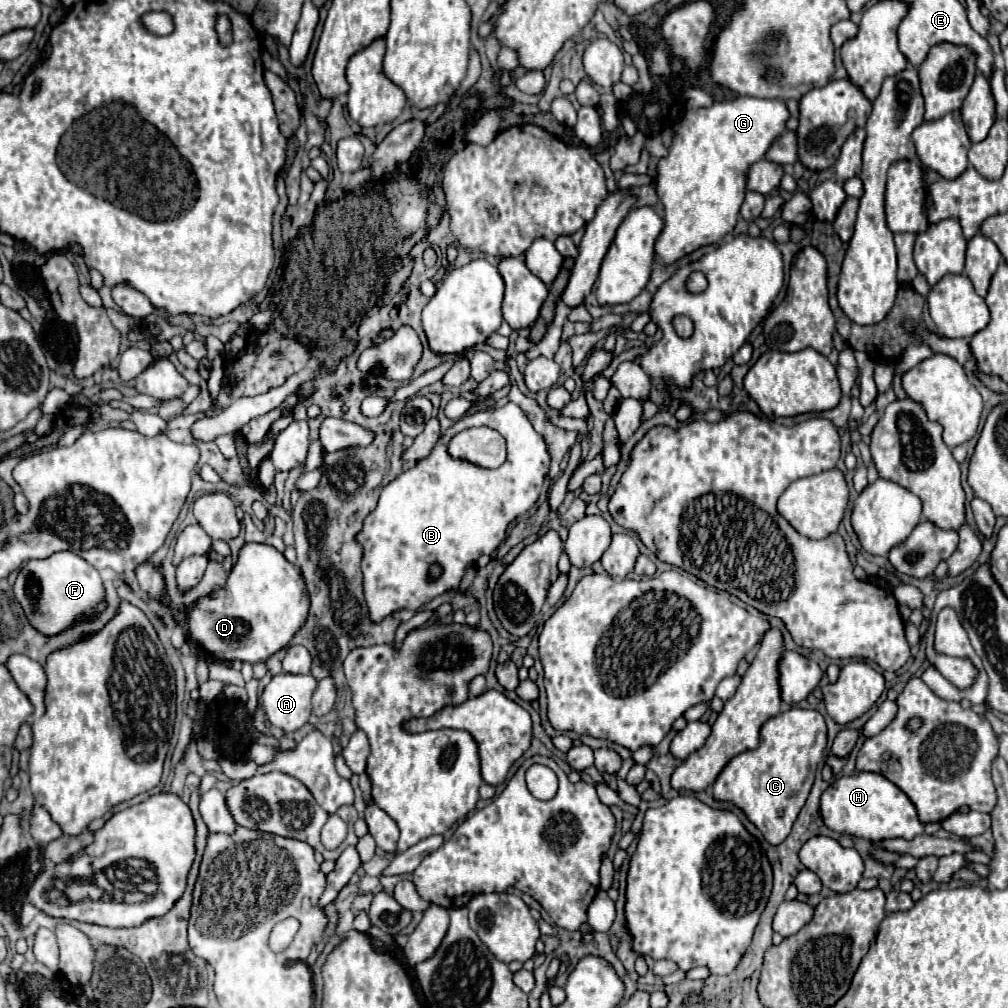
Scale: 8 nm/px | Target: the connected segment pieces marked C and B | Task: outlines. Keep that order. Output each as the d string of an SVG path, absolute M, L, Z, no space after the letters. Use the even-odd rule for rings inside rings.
M792 707L792 709L772 717L770 721L766 721L762 725L758 749L744 751L740 755L736 755L732 761L728 761L728 765L722 769L722 773L714 781L714 799L728 801L728 803L736 805L738 809L742 809L744 815L748 817L748 821L760 829L760 833L764 835L764 839L770 845L780 845L788 837L800 809L806 803L806 797L808 797L810 787L814 783L814 773L818 769L818 763L822 761L824 747L826 747L824 717L812 709Z
M506 403L504 407L476 411L454 421L446 429L446 433L438 439L436 447L424 461L418 461L414 467L402 471L392 483L388 483L382 489L376 509L366 515L364 527L358 533L358 543L364 547L364 557L362 557L364 597L372 623L380 623L380 619L400 609L418 611L434 597L446 591L458 591L460 581L466 575L468 567L472 567L480 555L496 551L500 543L506 539L508 525L518 515L524 515L538 501L548 469L550 469L550 455L546 443L534 431L532 423L518 405ZM480 425L496 429L506 439L508 457L498 469L480 469L466 461L454 461L446 453L446 445L452 435L460 433L466 427L480 427ZM432 565L442 567L442 573L436 579L430 577Z

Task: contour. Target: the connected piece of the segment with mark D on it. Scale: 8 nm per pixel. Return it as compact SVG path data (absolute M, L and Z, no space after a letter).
M246 543L232 567L224 587L194 601L184 609L174 609L174 621L184 625L190 639L208 655L220 661L266 661L272 653L290 643L308 615L308 593L300 569L284 559L280 551L266 543Z

